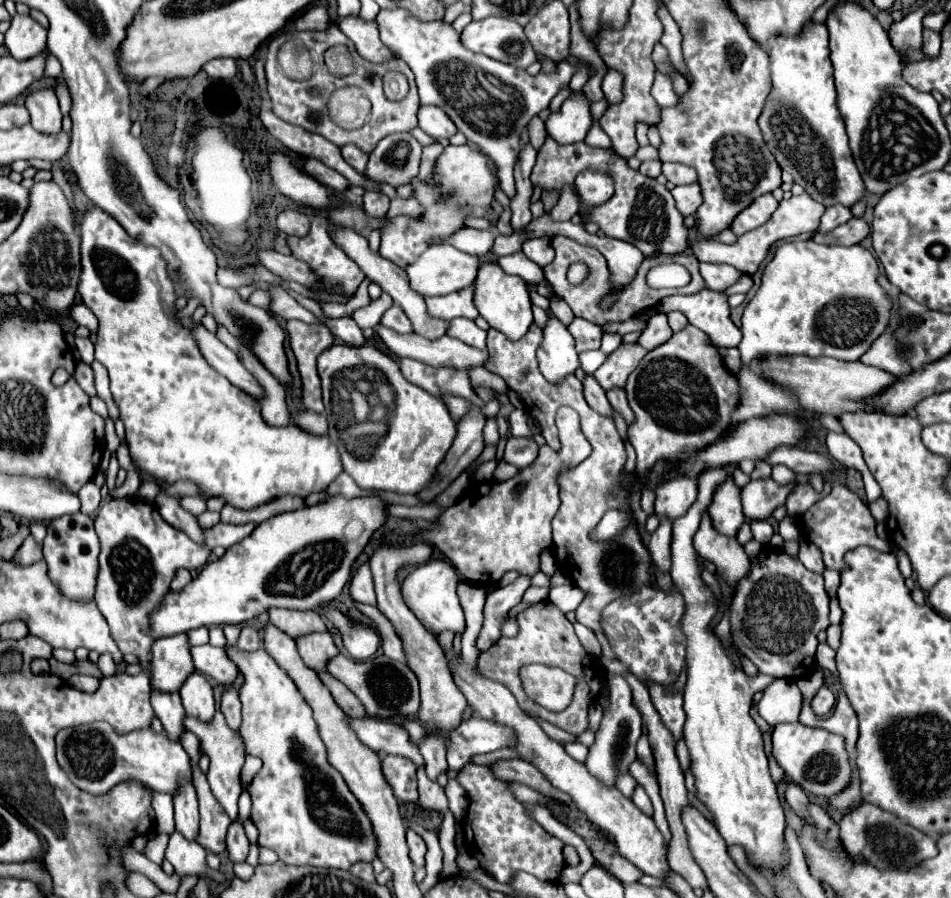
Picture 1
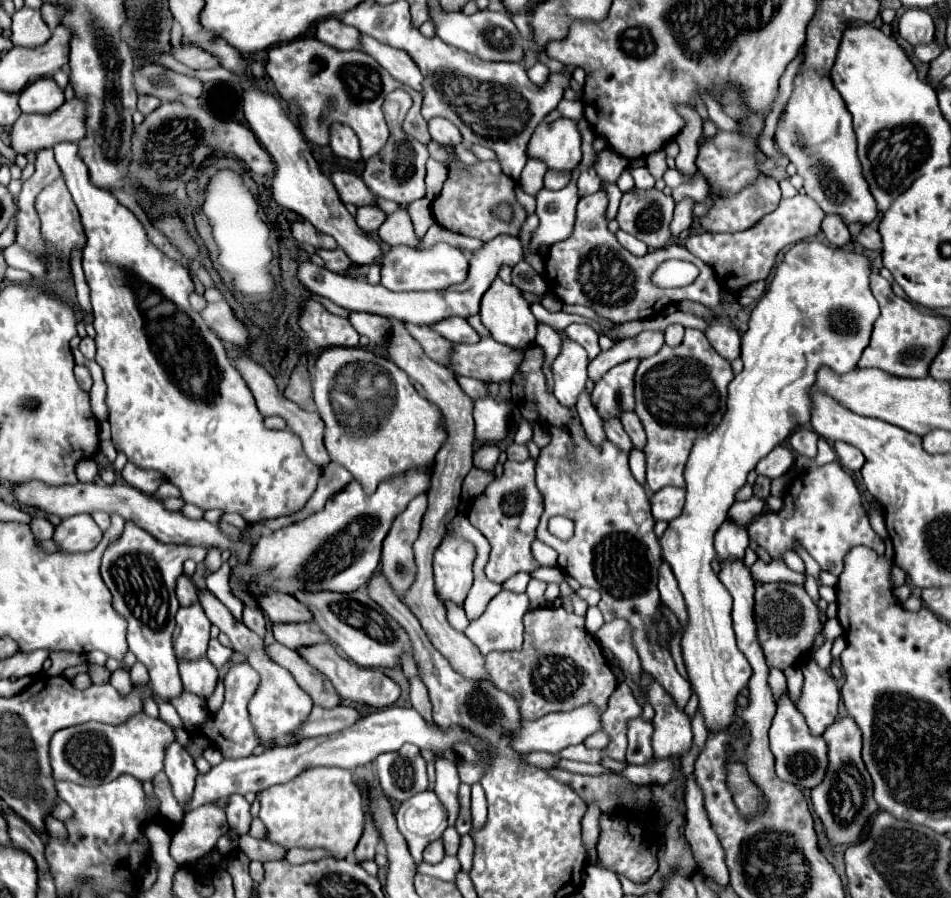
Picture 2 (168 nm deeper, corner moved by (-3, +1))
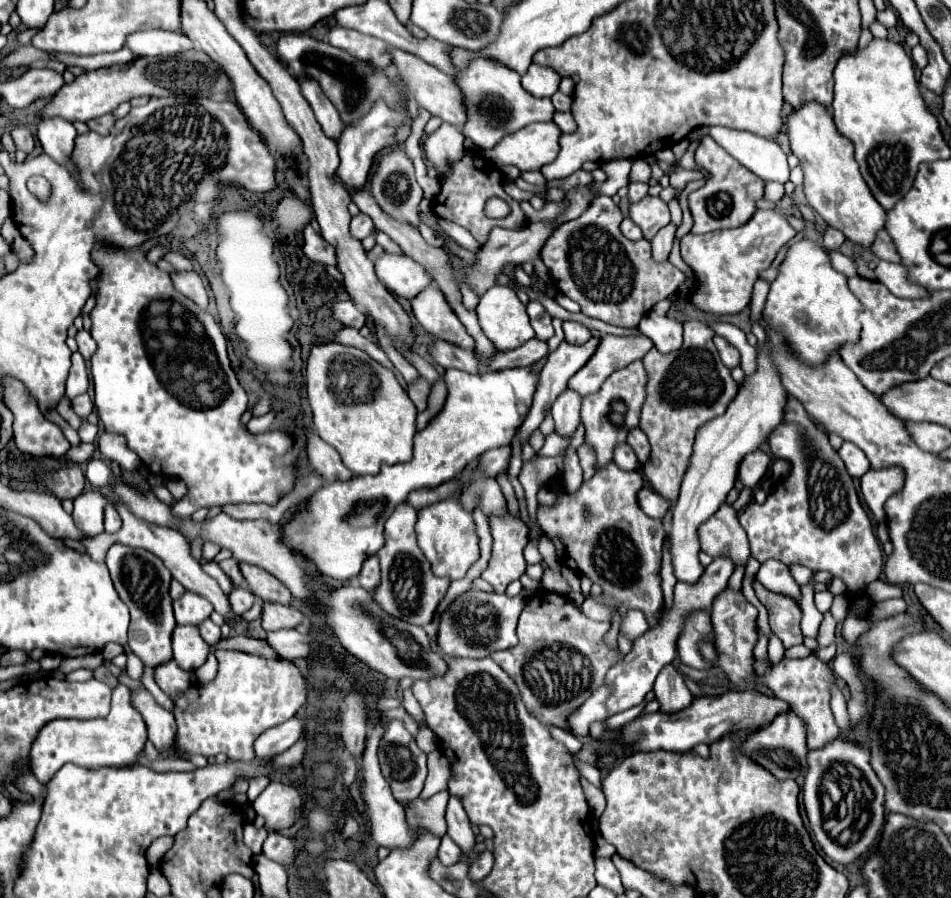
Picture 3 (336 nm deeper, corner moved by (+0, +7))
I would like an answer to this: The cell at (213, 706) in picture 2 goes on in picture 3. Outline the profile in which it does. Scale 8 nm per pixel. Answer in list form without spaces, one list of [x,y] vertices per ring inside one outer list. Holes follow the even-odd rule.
[[[210,652],[206,664],[196,672],[196,680],[198,680],[200,686],[206,686],[216,678],[216,674],[218,674],[218,660],[216,660],[214,652]]]

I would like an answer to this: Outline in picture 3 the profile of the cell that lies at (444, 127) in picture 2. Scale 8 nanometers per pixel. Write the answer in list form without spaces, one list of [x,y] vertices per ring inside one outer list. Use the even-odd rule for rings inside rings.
[[[442,122],[438,130],[434,130],[422,144],[428,162],[436,166],[438,174],[444,174],[444,168],[448,162],[454,162],[454,158],[462,158],[466,154],[464,146],[464,136],[456,126],[450,126],[448,122]]]

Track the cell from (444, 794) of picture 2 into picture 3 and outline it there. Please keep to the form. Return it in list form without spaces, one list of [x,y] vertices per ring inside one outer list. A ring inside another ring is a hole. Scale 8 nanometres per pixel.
[[[450,796],[448,808],[446,808],[446,822],[448,822],[448,836],[464,850],[470,852],[470,858],[476,856],[474,850],[474,832],[472,824],[468,820],[468,814],[462,806],[462,800],[458,796]]]

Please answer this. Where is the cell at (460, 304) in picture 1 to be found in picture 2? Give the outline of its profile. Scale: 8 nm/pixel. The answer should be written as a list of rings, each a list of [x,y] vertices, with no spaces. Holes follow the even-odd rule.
[[[499,234],[497,238],[489,240],[479,250],[473,252],[473,256],[469,260],[469,276],[467,276],[467,280],[461,282],[461,284],[453,284],[451,288],[445,288],[445,290],[403,292],[403,294],[389,292],[381,284],[373,286],[367,280],[351,280],[351,278],[339,276],[339,274],[335,274],[335,272],[331,272],[327,268],[319,268],[313,262],[301,262],[297,276],[311,292],[329,298],[331,302],[335,302],[341,308],[357,310],[357,312],[371,312],[371,314],[381,314],[381,316],[391,318],[391,320],[403,320],[403,322],[411,322],[411,324],[431,326],[431,324],[435,324],[435,322],[439,322],[443,318],[449,318],[449,316],[469,318],[473,314],[479,314],[481,296],[485,294],[485,290],[497,278],[499,268],[501,266],[511,266],[513,268],[515,264],[519,264],[519,260],[523,260],[523,244],[521,244],[521,240],[513,238],[513,236],[507,236],[507,234]]]

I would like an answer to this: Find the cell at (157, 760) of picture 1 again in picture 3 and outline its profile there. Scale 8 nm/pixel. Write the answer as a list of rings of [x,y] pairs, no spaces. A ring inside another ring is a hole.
[[[118,684],[112,690],[112,710],[106,718],[52,720],[40,730],[36,742],[32,744],[30,754],[32,772],[42,784],[48,784],[52,776],[68,762],[88,770],[98,770],[102,766],[116,766],[116,768],[134,766],[140,760],[140,752],[144,750],[146,740],[148,740],[146,722],[132,704],[132,690],[124,684]]]

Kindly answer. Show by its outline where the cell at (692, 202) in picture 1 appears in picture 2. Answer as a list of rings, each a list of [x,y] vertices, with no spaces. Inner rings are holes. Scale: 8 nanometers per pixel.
[[[685,198],[683,202],[679,202],[675,206],[675,216],[673,216],[673,222],[671,222],[671,236],[677,238],[683,230],[687,230],[693,222],[693,204],[695,200],[691,198]]]

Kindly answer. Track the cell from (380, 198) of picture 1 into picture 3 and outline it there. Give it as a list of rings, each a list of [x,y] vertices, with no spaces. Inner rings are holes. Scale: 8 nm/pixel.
[[[360,212],[358,216],[352,218],[352,222],[350,222],[350,232],[352,232],[354,238],[358,238],[358,240],[370,236],[370,234],[374,232],[374,222],[372,222],[372,218],[368,218],[366,214]]]

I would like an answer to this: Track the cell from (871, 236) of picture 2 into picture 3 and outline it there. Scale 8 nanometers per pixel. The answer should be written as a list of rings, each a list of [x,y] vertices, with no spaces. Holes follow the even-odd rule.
[[[880,230],[876,234],[876,240],[872,242],[872,252],[882,258],[882,260],[888,260],[888,262],[900,262],[898,254],[896,254],[896,248],[894,248],[894,242],[892,238],[888,236],[886,230]]]

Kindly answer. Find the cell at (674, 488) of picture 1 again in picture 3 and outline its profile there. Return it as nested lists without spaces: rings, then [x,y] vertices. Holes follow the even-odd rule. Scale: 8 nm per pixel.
[[[642,488],[638,492],[638,502],[640,502],[640,508],[644,510],[644,514],[648,514],[650,518],[656,518],[656,520],[662,520],[666,516],[666,512],[670,510],[670,500],[666,500],[652,488]]]

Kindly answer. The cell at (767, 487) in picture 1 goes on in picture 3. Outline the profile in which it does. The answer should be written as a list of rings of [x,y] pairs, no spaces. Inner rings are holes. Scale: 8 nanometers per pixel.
[[[722,504],[714,514],[714,518],[718,522],[712,522],[710,518],[698,530],[702,552],[710,556],[728,554],[736,566],[740,562],[746,564],[750,556],[750,548],[748,548],[746,532],[738,522],[738,512],[730,504]]]

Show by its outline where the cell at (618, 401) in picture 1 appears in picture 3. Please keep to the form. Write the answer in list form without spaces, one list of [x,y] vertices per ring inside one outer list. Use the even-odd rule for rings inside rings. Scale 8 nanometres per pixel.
[[[632,428],[632,430],[628,432],[628,440],[626,440],[626,442],[634,448],[640,464],[644,464],[644,462],[648,460],[648,454],[650,454],[650,444],[648,444],[646,434],[644,434],[640,428]]]

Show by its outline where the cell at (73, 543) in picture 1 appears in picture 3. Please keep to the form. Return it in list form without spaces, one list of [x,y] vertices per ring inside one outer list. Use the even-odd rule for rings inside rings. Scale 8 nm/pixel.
[[[84,492],[74,500],[74,524],[86,536],[96,536],[104,532],[104,506],[108,498],[100,492]]]

